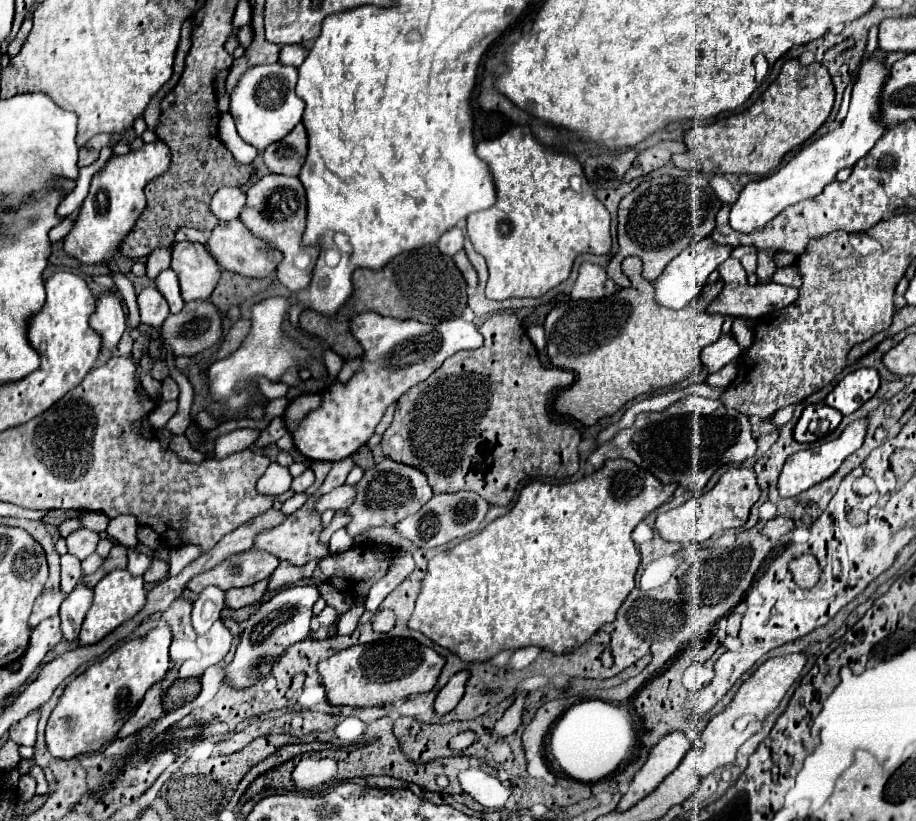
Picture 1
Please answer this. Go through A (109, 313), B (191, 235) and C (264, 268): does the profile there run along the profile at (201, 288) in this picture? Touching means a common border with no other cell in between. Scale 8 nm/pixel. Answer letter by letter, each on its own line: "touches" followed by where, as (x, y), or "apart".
A: apart
B: touches (191, 241)
C: touches (212, 257)

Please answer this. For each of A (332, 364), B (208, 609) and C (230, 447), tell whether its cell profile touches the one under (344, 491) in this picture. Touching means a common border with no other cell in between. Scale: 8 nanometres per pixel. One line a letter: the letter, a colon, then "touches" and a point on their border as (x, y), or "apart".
A: apart
B: apart
C: apart

